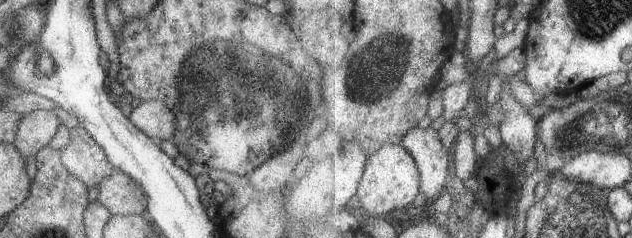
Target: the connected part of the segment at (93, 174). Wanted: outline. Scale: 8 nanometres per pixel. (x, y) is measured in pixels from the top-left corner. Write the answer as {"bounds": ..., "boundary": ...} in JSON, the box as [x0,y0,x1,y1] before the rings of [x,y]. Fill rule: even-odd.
{"bounds":[58,125,115,190],"boundary":[[[80,125],[68,130],[68,143],[58,149],[58,159],[66,173],[80,181],[87,190],[97,187],[102,179],[115,170],[106,161],[102,149]]]}

